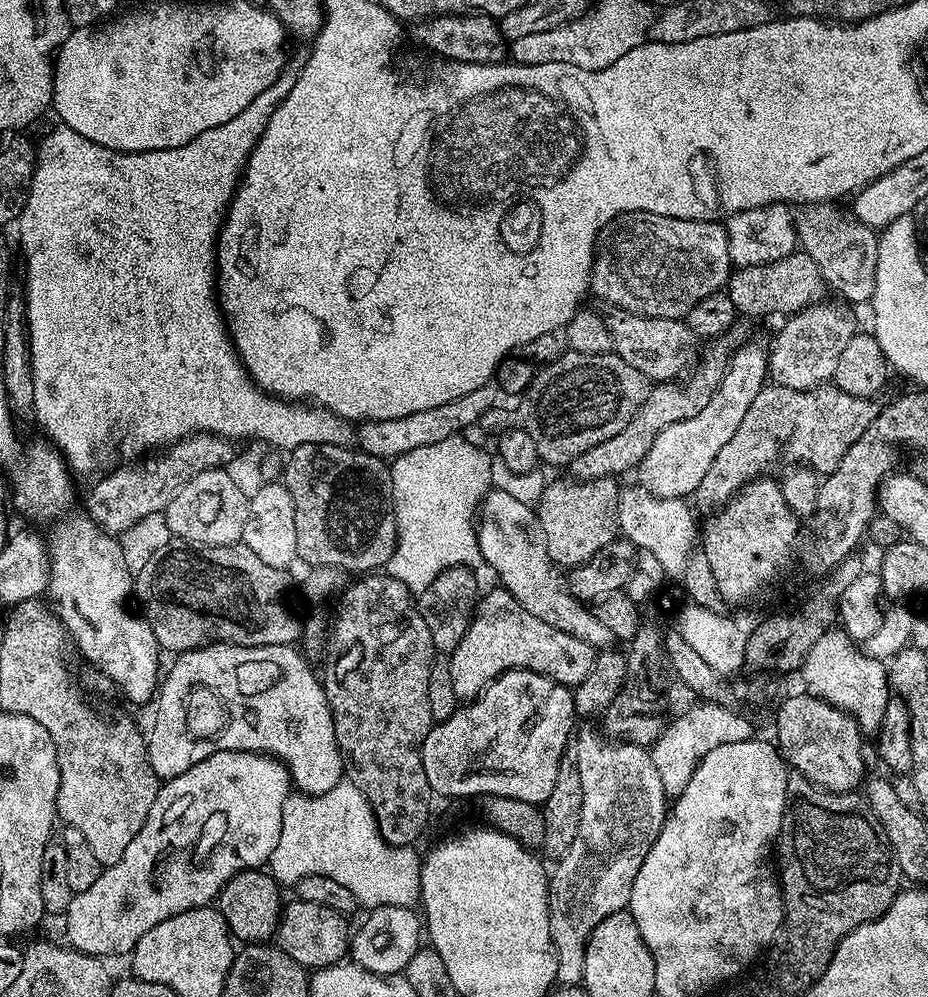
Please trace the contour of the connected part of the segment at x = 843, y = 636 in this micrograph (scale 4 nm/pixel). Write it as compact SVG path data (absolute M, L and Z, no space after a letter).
M833 628L818 638L803 660L800 675L809 695L850 713L863 733L874 734L882 727L886 706L892 698L887 667L883 661L866 655L845 630Z

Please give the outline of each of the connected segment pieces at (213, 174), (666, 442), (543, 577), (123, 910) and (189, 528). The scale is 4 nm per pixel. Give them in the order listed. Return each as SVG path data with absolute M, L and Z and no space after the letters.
M285 63L280 77L266 90L262 90L262 94L258 94L258 98L254 98L254 102L250 102L250 106L246 106L242 114L234 114L230 122L222 122L222 126L214 126L177 148L153 152L115 152L101 144L90 142L90 138L82 138L82 134L78 134L73 128L63 126L57 126L44 141L39 141L36 170L32 175L28 201L18 221L20 248L24 251L22 295L27 312L30 358L33 364L34 420L44 427L43 435L64 457L73 473L94 471L96 460L106 459L115 450L116 444L123 440L125 446L133 448L136 454L174 444L183 436L195 436L198 432L211 432L213 436L235 438L237 441L265 440L266 443L285 450L303 444L349 443L349 425L334 413L315 406L305 406L300 402L281 402L277 397L269 396L256 387L232 344L232 337L228 334L228 325L216 295L216 237L220 235L220 226L224 222L229 204L232 203L232 193L240 182L248 156L266 130L274 110L288 97L290 90L294 90L300 70L299 63Z
M744 344L737 352L735 349L728 361L728 370L710 402L706 402L694 418L674 422L674 426L666 426L666 430L654 438L650 450L646 450L646 456L638 466L639 487L662 498L679 500L691 497L706 475L706 470L710 470L714 458L718 458L718 450L730 442L734 430L738 430L742 418L746 418L750 402L754 402L768 379L768 348L765 345Z
M489 490L479 503L475 528L483 563L489 564L496 571L496 576L500 579L497 581L518 601L522 610L530 610L534 618L542 618L542 622L554 626L554 630L562 630L566 634L574 634L574 638L582 638L593 650L607 649L611 645L608 643L613 643L614 637L610 626L606 626L606 622L602 622L602 618L598 618L585 601L574 598L574 594L568 589L565 573L550 558L540 518L533 505L531 508L530 505L523 504L512 492Z
M212 752L210 758L190 766L182 774L174 778L163 781L150 806L150 814L146 814L146 822L138 834L134 834L134 842L126 846L126 854L118 862L107 865L101 871L98 882L90 886L90 890L82 890L75 893L68 907L68 911L63 913L64 928L68 931L67 943L78 952L85 952L88 956L97 958L109 958L108 956L120 956L131 953L136 943L146 934L146 930L154 930L158 922L166 922L174 914L182 914L186 910L194 910L211 905L219 897L220 890L226 882L239 872L244 872L248 868L259 869L267 865L272 857L274 846L278 846L278 834L282 834L282 806L288 801L290 795L290 777L288 769L280 763L274 756L265 756L263 752Z
M215 468L195 475L167 504L162 517L171 535L184 539L181 541L201 547L235 544L244 534L249 517L248 502L231 473L224 468Z

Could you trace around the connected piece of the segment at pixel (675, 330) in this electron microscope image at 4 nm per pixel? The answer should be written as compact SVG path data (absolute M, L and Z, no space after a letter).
M613 311L604 316L604 322L609 328L612 339L611 351L621 356L634 370L641 372L650 382L672 382L688 364L692 351L698 343L691 327L683 319L650 318L639 316L633 312Z

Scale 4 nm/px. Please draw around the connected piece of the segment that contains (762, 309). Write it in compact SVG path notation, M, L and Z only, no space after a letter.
M797 250L778 262L736 268L728 277L726 291L741 317L772 316L775 312L781 312L781 317L787 318L812 304L821 303L825 299L826 285L819 266L807 253Z

